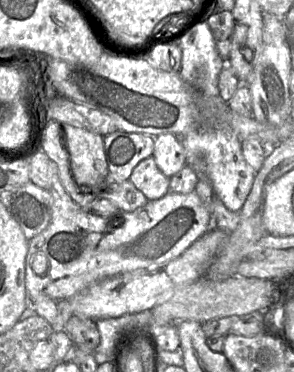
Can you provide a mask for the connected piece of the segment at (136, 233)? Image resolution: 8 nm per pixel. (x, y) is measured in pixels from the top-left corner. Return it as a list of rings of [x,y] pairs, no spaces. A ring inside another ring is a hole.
[[[50,160],[50,164],[49,164],[49,184],[50,184],[50,189],[49,192],[51,194],[51,220],[49,225],[47,226],[47,228],[45,230],[43,230],[40,234],[38,234],[37,236],[33,237],[31,240],[28,241],[28,251],[27,251],[27,255],[26,255],[26,259],[25,259],[25,289],[26,289],[26,308],[31,306],[33,303],[35,303],[36,299],[38,297],[49,297],[51,299],[54,299],[56,301],[61,300],[61,299],[70,299],[72,298],[74,295],[76,295],[77,293],[85,290],[86,288],[88,288],[89,286],[105,279],[108,277],[112,277],[115,275],[118,275],[120,273],[123,272],[129,272],[129,271],[134,271],[134,270],[138,270],[138,269],[147,269],[147,268],[159,268],[165,264],[167,264],[169,261],[177,258],[178,256],[180,256],[194,241],[196,241],[197,239],[199,239],[203,234],[205,234],[208,230],[210,229],[218,229],[218,228],[213,228],[213,218],[210,215],[210,211],[207,208],[207,206],[202,202],[202,200],[200,199],[200,197],[197,195],[197,193],[195,191],[188,193],[188,194],[180,194],[180,193],[175,193],[175,192],[168,192],[165,196],[163,196],[160,199],[157,200],[148,200],[148,202],[141,208],[138,208],[132,212],[126,212],[126,211],[119,211],[109,217],[102,217],[102,216],[97,216],[97,215],[93,215],[88,213],[87,211],[85,211],[82,207],[80,207],[79,205],[77,205],[69,196],[69,194],[66,192],[66,190],[64,189],[60,178],[59,178],[59,174],[58,174],[58,168],[56,166],[56,164]]]

